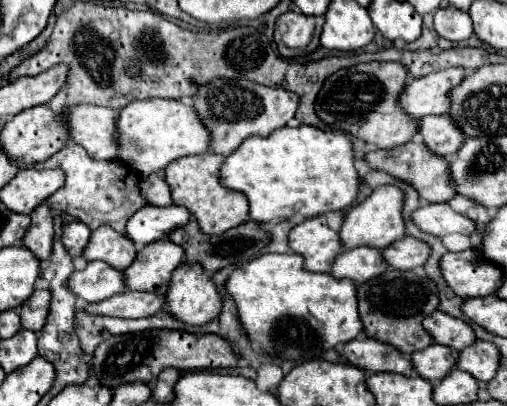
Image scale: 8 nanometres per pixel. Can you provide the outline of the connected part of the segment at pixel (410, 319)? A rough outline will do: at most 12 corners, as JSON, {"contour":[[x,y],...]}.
{"contour":[[422,268],[360,284],[364,332],[404,356],[432,344],[438,310]]}

